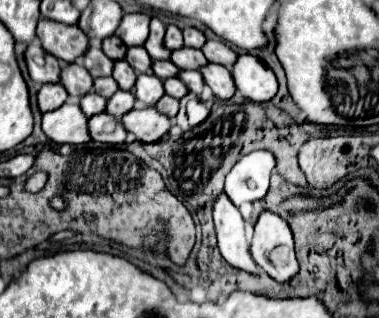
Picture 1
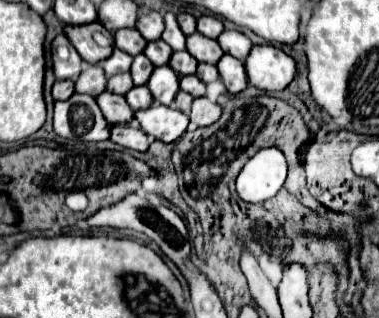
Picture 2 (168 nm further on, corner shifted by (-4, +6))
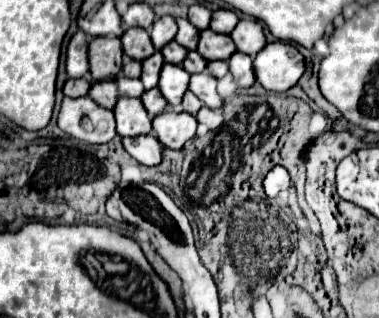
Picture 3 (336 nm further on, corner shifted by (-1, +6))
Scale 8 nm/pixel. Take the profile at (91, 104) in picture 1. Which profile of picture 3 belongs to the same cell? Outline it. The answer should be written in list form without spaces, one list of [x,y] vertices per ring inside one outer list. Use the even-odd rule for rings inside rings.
[[[120,98],[114,116],[120,136],[140,136],[152,130],[152,120],[140,98]]]

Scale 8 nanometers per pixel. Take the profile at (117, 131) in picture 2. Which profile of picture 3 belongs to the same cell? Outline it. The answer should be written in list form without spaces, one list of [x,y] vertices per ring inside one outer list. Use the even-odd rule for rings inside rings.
[[[146,134],[138,138],[124,138],[126,152],[144,166],[158,166],[162,162],[162,146],[156,140],[156,134]]]

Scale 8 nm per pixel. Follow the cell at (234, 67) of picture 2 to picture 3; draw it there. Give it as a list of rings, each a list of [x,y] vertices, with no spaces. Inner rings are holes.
[[[236,52],[230,58],[230,72],[234,74],[234,80],[242,86],[242,88],[250,88],[254,84],[254,66],[252,66],[252,58],[248,54]]]

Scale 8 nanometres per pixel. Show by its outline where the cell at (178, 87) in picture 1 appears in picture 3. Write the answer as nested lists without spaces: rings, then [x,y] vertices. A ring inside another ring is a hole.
[[[200,72],[200,74],[192,74],[190,78],[190,90],[212,110],[222,110],[222,96],[216,92],[216,78],[208,72]]]

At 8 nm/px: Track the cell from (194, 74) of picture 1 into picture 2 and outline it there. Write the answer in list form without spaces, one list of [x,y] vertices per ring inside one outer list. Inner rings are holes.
[[[199,64],[197,66],[197,72],[195,72],[195,76],[199,78],[199,80],[203,80],[203,82],[213,82],[213,80],[217,80],[219,76],[217,76],[219,72],[217,72],[217,68],[213,66],[213,64]]]

